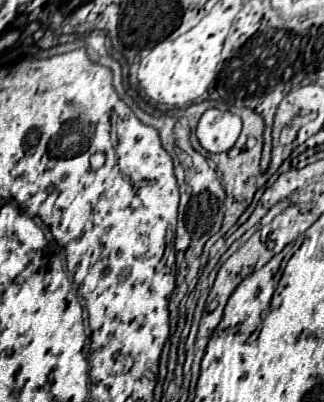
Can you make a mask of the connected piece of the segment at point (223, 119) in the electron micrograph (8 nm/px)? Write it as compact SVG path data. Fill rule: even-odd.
M210 108L200 118L196 136L204 150L216 154L230 150L238 140L240 130L242 130L242 120L236 114L228 110Z

